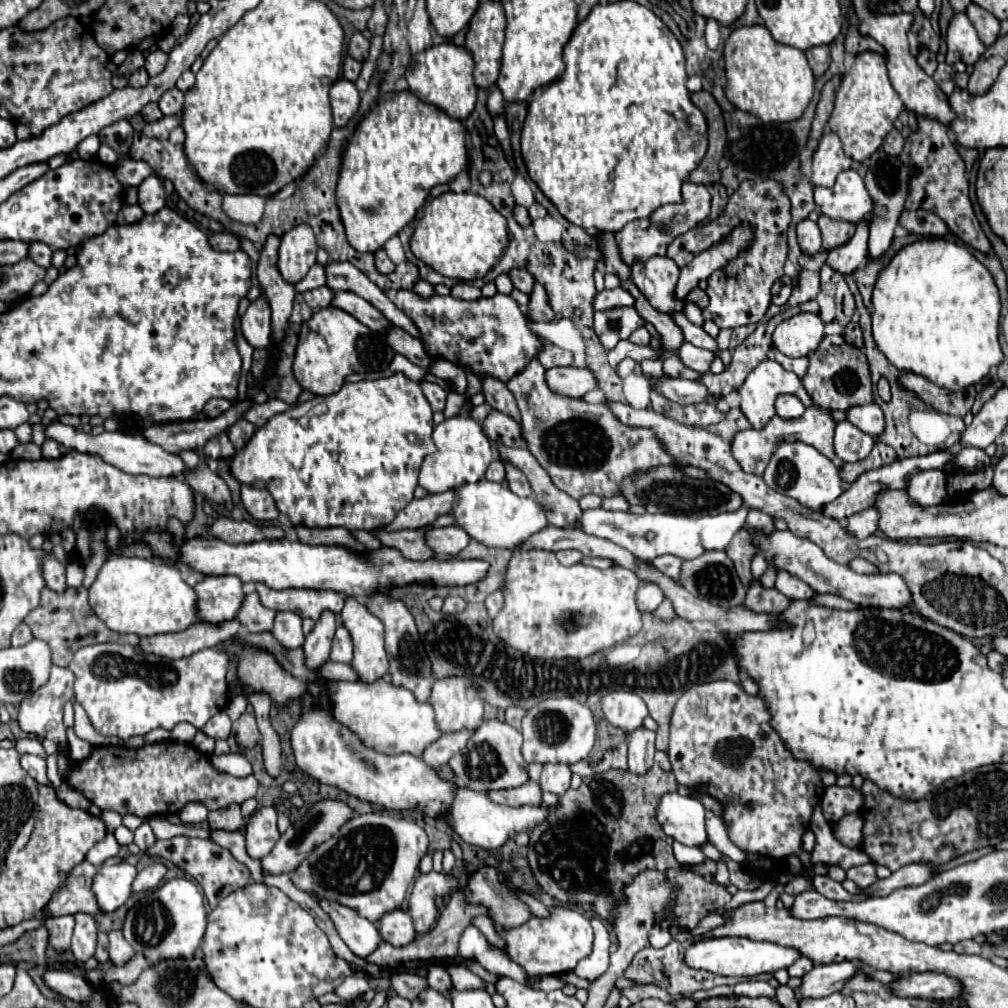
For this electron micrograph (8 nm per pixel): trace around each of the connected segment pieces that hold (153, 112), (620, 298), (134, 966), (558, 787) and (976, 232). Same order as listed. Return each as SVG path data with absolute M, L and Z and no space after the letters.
M148 103L148 107L144 107L144 109L140 111L140 115L142 115L142 119L144 119L146 123L152 123L152 121L156 121L156 119L162 117L162 111L158 109L156 103Z
M616 287L616 289L602 289L594 295L594 303L592 307L594 309L612 309L612 307L632 307L634 305L634 297L624 291L622 287Z
M136 955L132 961L128 961L128 965L124 967L110 967L104 975L104 981L112 981L118 979L120 983L134 983L138 979L138 975L148 967L150 963L144 959L144 955Z
M564 763L558 765L544 765L542 769L542 777L540 777L540 787L542 791L550 791L556 795L564 795L570 787L570 767Z
M918 115L918 129L906 139L906 147L900 153L900 161L908 163L908 167L916 165L920 167L920 173L912 177L910 183L910 195L906 199L906 209L910 211L932 211L940 215L948 223L954 235L958 235L966 245L980 253L990 253L992 245L988 237L984 235L968 195L968 179L966 179L966 165L956 151L956 145L948 137L948 127L940 123L938 119L930 119L924 115Z

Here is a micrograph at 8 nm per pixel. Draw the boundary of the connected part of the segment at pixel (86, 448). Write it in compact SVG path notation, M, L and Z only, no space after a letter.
M52 423L52 425L46 425L46 437L56 439L58 443L62 443L68 449L100 455L106 463L112 463L114 467L120 467L124 473L134 473L134 475L144 473L144 475L150 475L150 477L176 477L176 475L188 471L188 467L184 465L184 461L178 455L164 451L160 445L148 441L140 433L120 433L120 431L108 433L108 431L104 431L102 435L94 437L90 433L80 433L78 429L68 427L68 425Z

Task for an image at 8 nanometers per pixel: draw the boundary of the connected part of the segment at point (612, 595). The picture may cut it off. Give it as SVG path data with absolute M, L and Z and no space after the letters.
M528 549L528 551L514 551L510 563L508 563L508 571L506 571L506 577L504 577L504 609L498 613L498 617L494 619L494 633L504 641L508 643L510 647L514 647L516 651L532 657L532 659L584 659L596 651L602 651L602 649L608 649L608 647L614 647L618 643L624 643L626 639L634 637L640 627L642 627L642 615L636 607L636 589L638 589L638 577L634 571L630 569L624 569L624 567L610 567L610 569L598 569L598 567L588 567L588 565L582 565L582 563L576 563L576 565L562 565L556 555L552 551L544 551L544 549Z

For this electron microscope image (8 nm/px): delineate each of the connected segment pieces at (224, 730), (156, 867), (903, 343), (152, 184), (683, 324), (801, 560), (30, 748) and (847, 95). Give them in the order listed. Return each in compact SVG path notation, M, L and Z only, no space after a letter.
M218 711L204 727L202 727L202 733L212 737L212 739L228 739L232 731L232 721L230 717L224 713L224 711Z
M154 863L154 865L142 869L132 883L132 893L142 893L142 891L156 889L160 885L160 881L164 879L164 875L166 875L166 867L162 863Z
M924 239L904 247L894 255L890 265L880 273L872 293L872 331L878 349L900 371L916 373L932 383L962 391L968 385L984 381L1004 359L998 343L1000 297L988 269L974 255L948 239Z
M150 175L144 179L144 183L138 187L138 205L144 209L144 213L156 213L166 205L166 191L160 177Z
M676 313L676 315L672 315L672 317L674 317L676 325L682 329L684 339L686 339L688 343L692 343L692 345L696 345L696 347L704 347L704 349L708 349L708 351L716 351L716 349L718 349L716 341L714 341L702 327L690 323L682 313Z
M776 531L772 535L756 535L756 543L760 543L760 553L766 555L766 559L774 559L778 569L788 571L794 577L800 577L806 581L816 593L836 593L842 595L844 599L862 605L862 607L886 607L886 609L902 609L912 605L912 595L910 589L904 581L902 575L896 573L882 573L882 575L860 575L854 573L850 567L832 563L824 555L824 551L812 543L810 539L800 539L792 535L792 531Z
M27 737L25 739L17 740L14 748L17 751L20 751L20 753L35 754L45 760L48 757L41 743L35 738Z
M864 51L856 57L852 69L842 75L840 87L836 91L834 111L828 125L842 139L844 153L856 161L864 161L880 149L884 135L890 129L894 129L894 121L902 109L904 109L902 99L888 81L884 55Z

